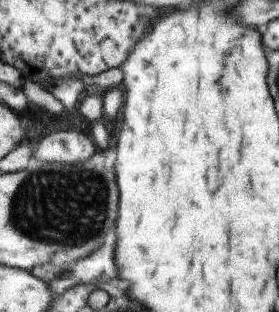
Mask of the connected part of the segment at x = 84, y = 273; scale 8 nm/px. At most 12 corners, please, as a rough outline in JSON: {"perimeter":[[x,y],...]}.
{"perimeter":[[101,247],[49,283],[56,296],[98,276],[118,277],[116,247]]}

